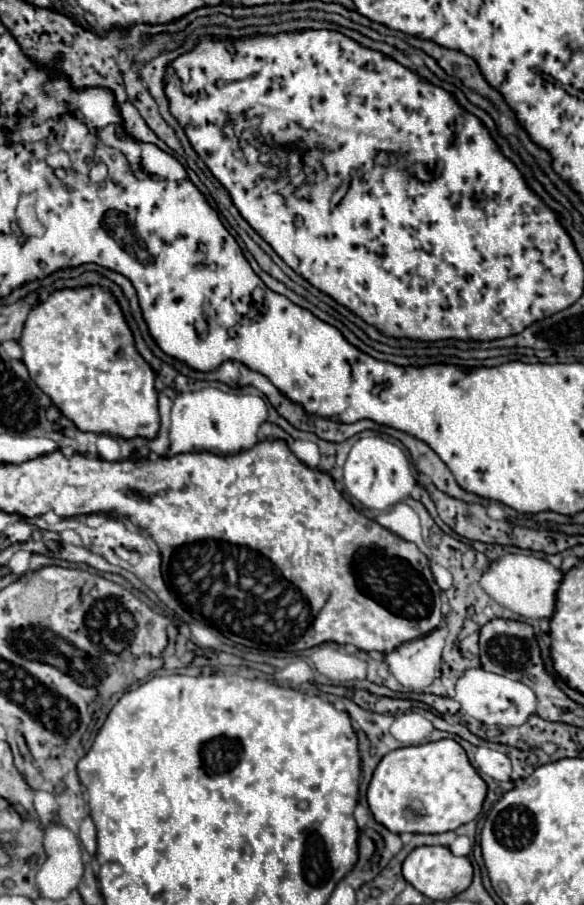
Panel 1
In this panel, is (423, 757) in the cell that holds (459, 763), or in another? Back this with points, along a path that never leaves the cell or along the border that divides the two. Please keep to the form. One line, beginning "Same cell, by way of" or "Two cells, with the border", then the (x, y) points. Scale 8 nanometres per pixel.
Same cell, by way of (441, 748)

